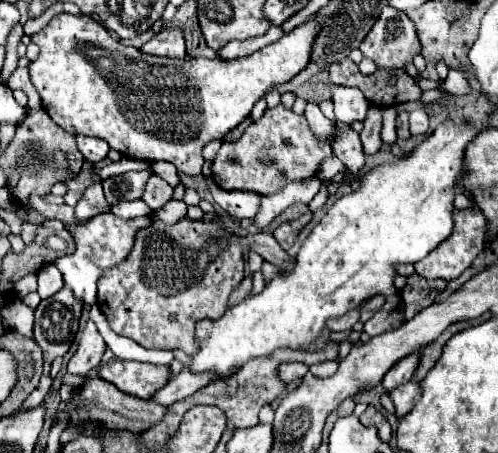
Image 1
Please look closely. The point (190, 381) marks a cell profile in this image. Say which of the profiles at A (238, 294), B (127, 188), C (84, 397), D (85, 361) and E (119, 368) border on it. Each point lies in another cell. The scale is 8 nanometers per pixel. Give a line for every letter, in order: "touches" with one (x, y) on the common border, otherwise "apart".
A: apart
B: apart
C: touches (157, 403)
D: apart
E: touches (160, 388)

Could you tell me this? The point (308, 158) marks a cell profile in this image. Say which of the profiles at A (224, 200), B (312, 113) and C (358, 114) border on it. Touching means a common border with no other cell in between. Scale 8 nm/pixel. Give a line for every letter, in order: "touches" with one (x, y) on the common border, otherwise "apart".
A: touches (233, 189)
B: touches (313, 132)
C: apart

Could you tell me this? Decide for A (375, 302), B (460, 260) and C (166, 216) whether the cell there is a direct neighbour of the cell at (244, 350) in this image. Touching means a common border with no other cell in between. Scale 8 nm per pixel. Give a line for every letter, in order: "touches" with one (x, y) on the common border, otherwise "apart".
A: touches (375, 295)
B: touches (438, 243)
C: apart

